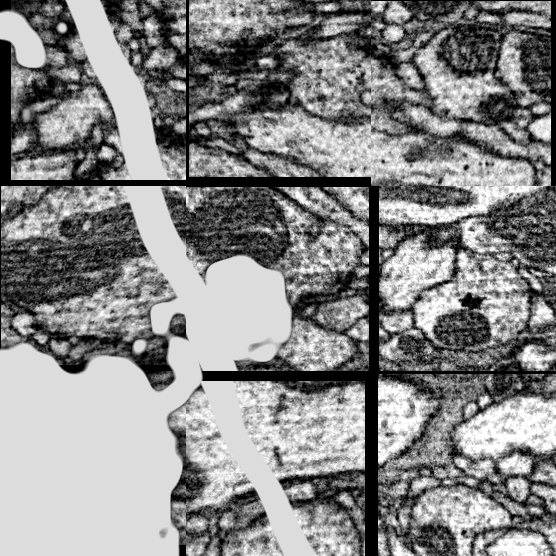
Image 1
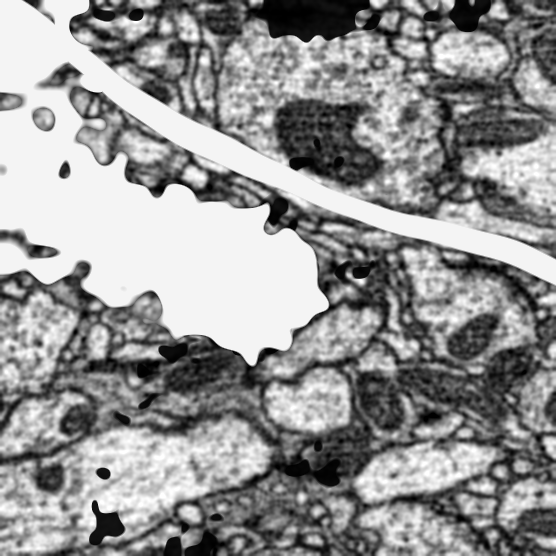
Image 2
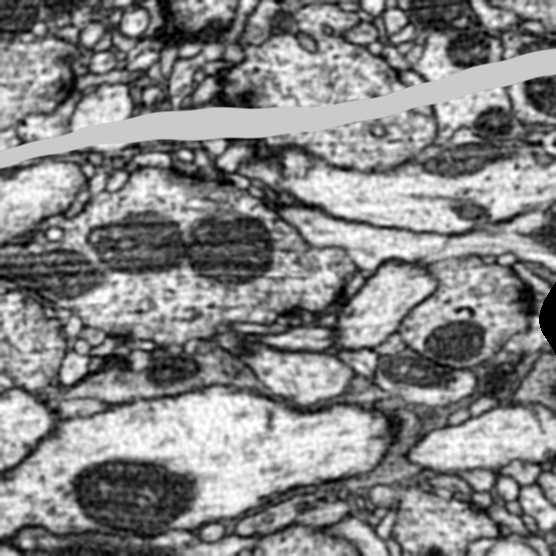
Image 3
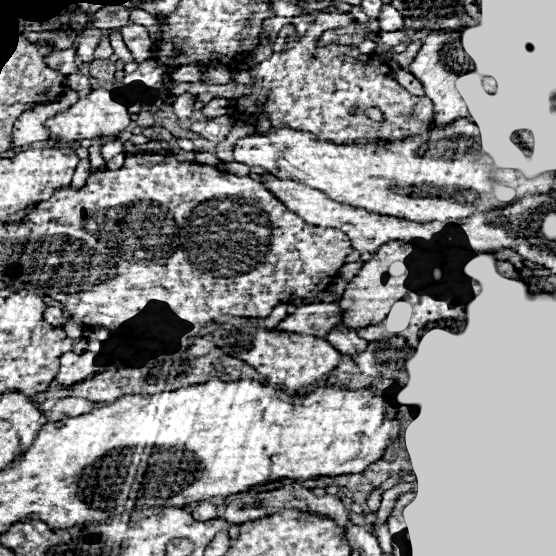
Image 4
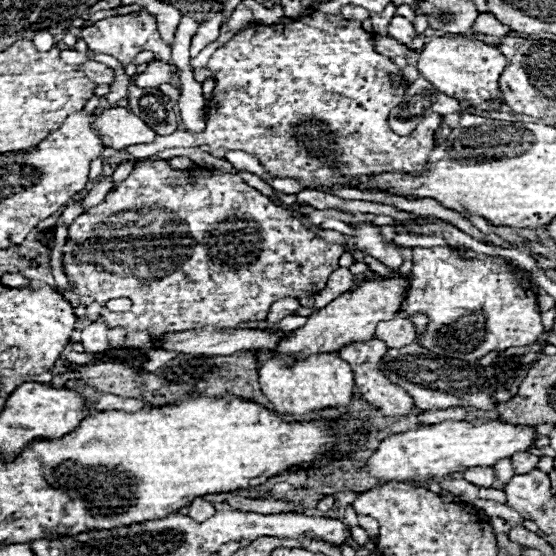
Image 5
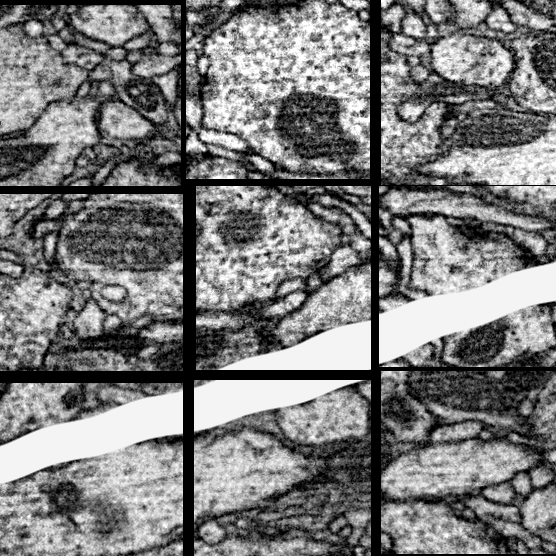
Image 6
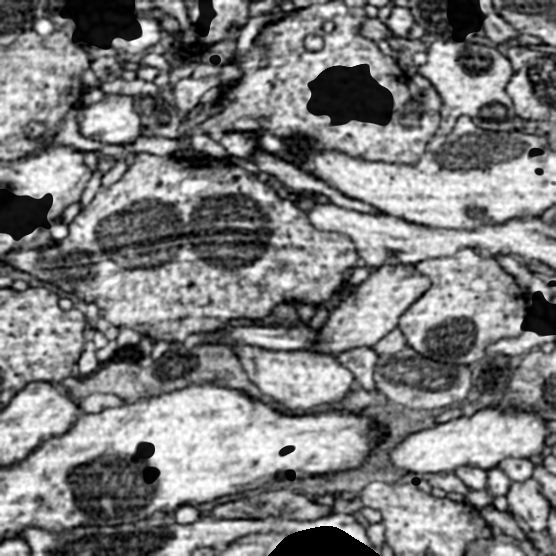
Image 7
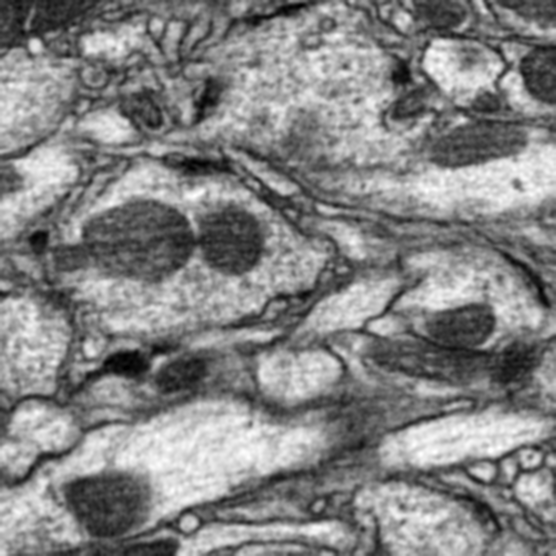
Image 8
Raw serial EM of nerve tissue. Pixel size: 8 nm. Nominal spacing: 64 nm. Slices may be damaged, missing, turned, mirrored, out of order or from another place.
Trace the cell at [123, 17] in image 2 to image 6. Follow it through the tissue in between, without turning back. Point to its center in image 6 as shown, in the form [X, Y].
[111, 23]

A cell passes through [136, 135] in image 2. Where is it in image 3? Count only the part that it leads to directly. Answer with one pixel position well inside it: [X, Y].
[108, 109]

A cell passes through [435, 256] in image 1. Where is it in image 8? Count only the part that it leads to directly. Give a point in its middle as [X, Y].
[344, 309]

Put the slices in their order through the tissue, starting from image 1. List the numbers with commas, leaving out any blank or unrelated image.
1, 4, 3, 7, 8, 5, 6, 2

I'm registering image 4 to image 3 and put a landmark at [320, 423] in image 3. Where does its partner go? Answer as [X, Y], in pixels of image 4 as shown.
[311, 414]

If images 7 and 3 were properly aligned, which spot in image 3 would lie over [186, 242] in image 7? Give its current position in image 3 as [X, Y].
[190, 258]

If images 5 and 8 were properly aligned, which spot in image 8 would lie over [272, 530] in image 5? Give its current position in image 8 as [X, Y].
[257, 537]

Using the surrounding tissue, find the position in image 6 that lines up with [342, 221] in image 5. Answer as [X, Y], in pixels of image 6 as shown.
[346, 199]

